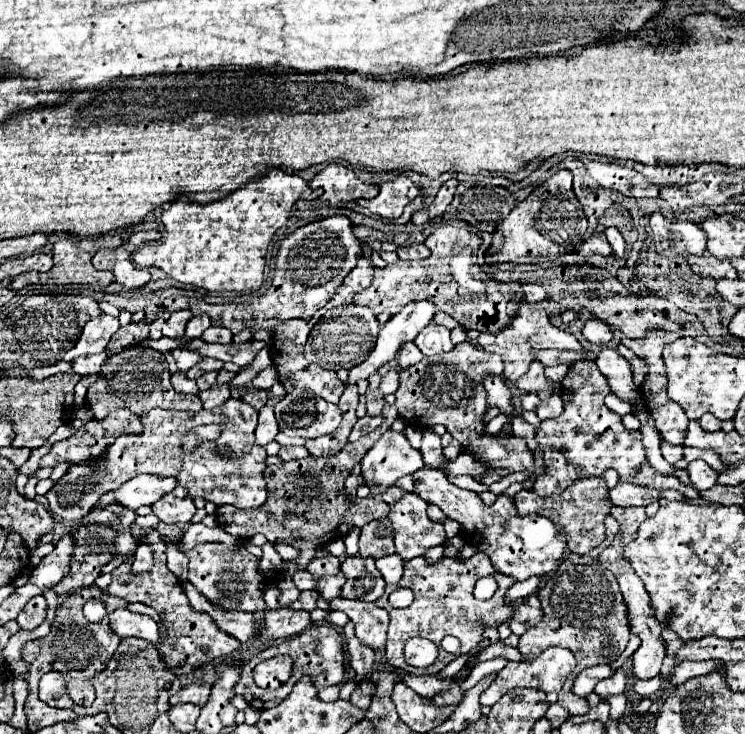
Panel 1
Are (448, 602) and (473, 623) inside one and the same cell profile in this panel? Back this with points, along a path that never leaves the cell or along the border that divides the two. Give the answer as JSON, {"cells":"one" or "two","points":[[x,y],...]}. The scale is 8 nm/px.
{"cells":"one","points":[[460,616]]}

